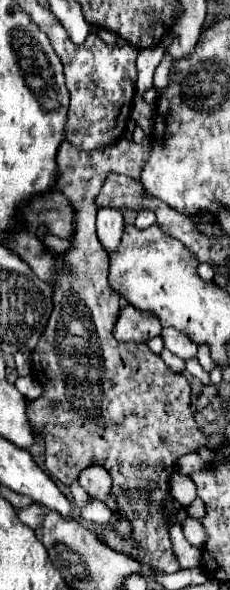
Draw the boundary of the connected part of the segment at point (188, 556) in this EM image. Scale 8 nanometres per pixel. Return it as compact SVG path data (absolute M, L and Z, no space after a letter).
M175 503L175 507L171 509L171 513L173 513L173 525L171 525L171 543L173 543L173 551L175 551L175 555L177 555L177 559L179 559L179 565L181 565L181 569L189 569L189 567L197 567L199 563L201 563L201 549L197 549L197 547L191 547L187 541L185 541L185 537L183 537L183 531L181 531L181 527L179 527L179 523L177 523L177 511L179 511L179 503Z

